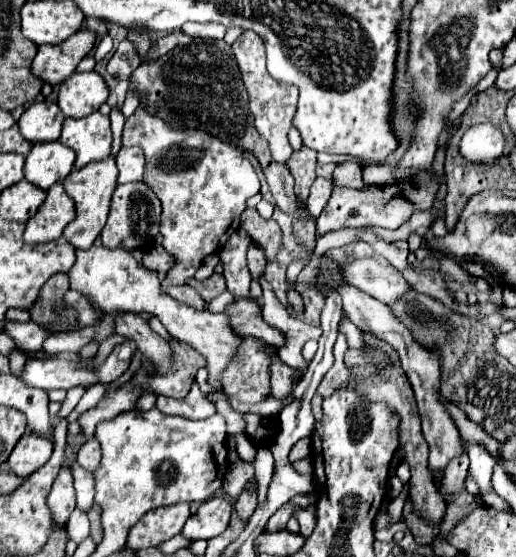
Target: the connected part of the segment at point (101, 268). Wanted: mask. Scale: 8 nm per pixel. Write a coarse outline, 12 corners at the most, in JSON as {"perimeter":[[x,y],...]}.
{"perimeter":[[100,237],[69,271],[105,313],[159,317],[205,355],[208,382],[237,355],[225,313],[195,311],[161,293],[157,271]]}

